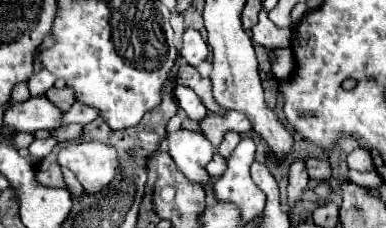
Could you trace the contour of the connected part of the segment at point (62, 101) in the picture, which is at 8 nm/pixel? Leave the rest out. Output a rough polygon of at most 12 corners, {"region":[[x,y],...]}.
{"region":[[71,87],[51,89],[47,95],[59,109],[69,111],[75,103]]}

